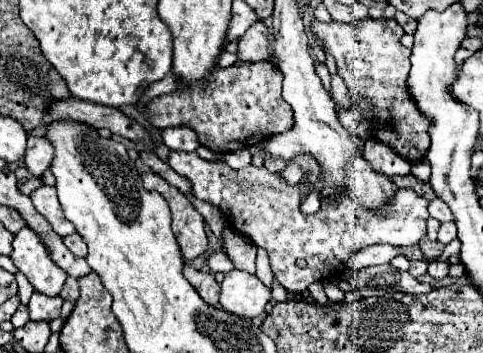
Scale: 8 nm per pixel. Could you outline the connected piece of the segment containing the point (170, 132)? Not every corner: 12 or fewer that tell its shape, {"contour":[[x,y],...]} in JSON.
{"contour":[[189,126],[165,128],[169,150],[197,150],[197,134]]}

